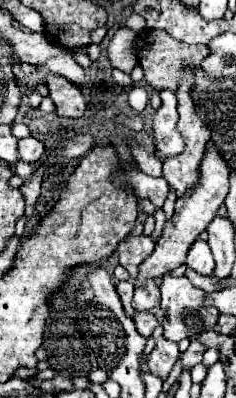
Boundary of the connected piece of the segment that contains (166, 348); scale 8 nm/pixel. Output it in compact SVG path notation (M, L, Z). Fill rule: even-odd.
M157 306L157 308L153 308L153 314L159 318L159 328L153 332L153 338L155 338L157 346L151 352L151 356L149 356L149 370L165 380L169 376L173 364L179 360L181 352L175 342L169 342L169 340L163 338L163 328L161 328L161 324L165 320L163 318L163 310Z

